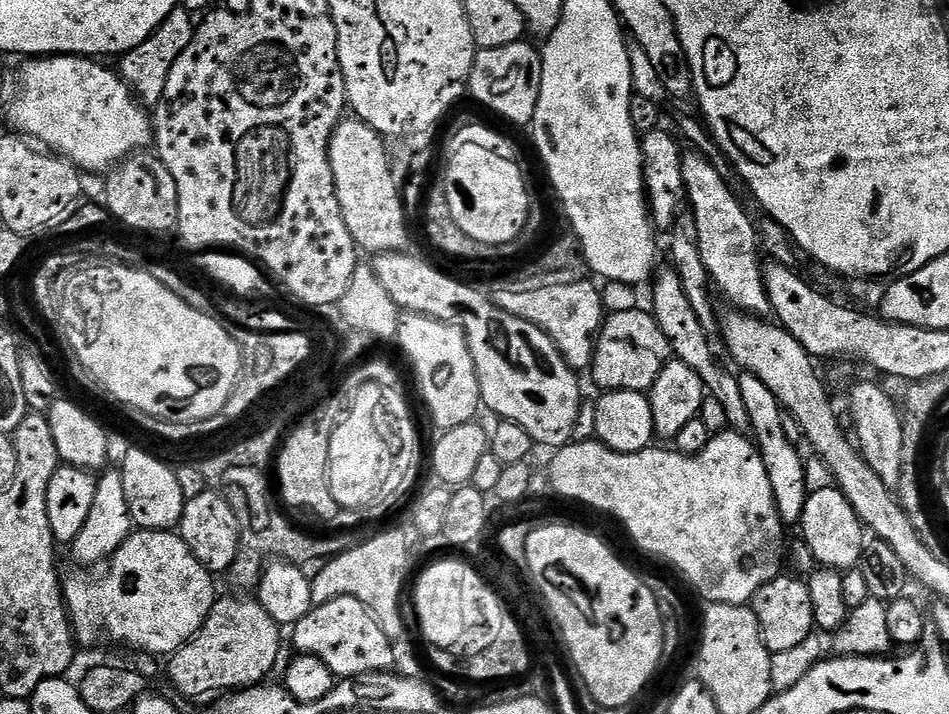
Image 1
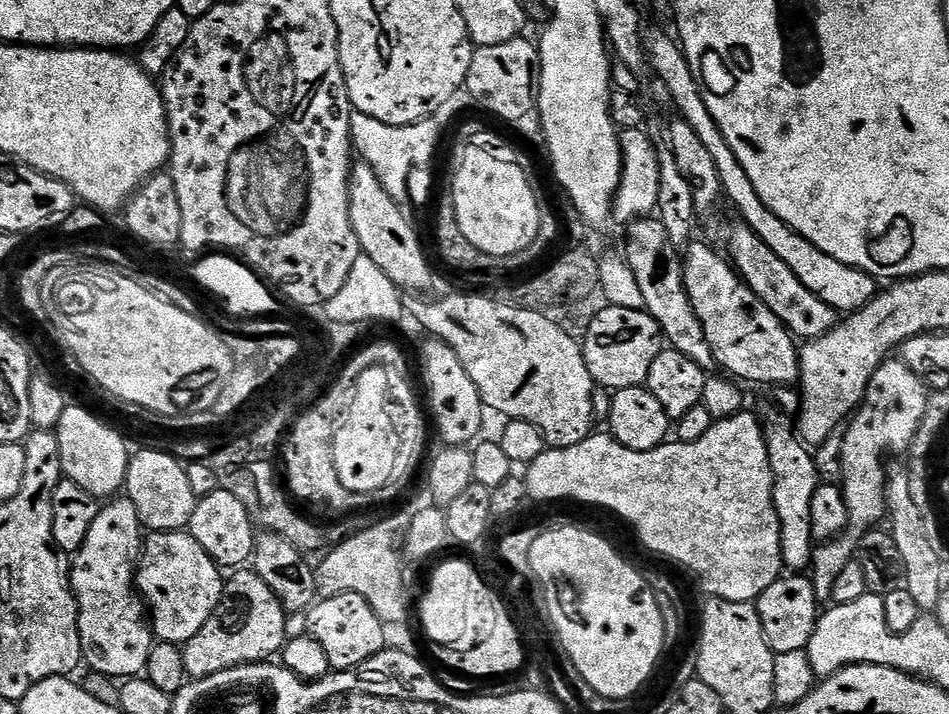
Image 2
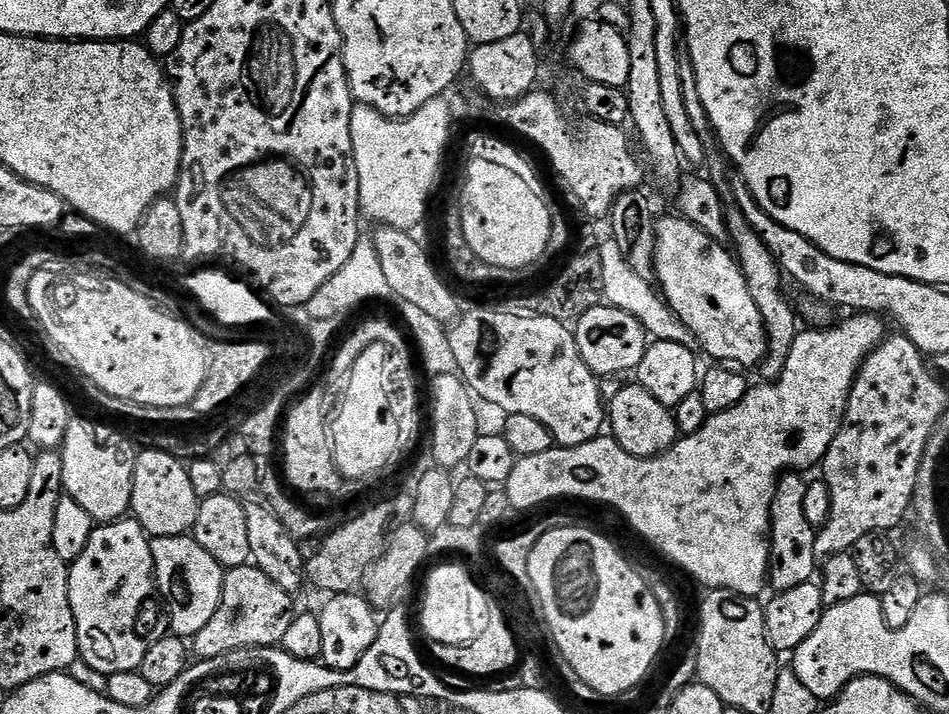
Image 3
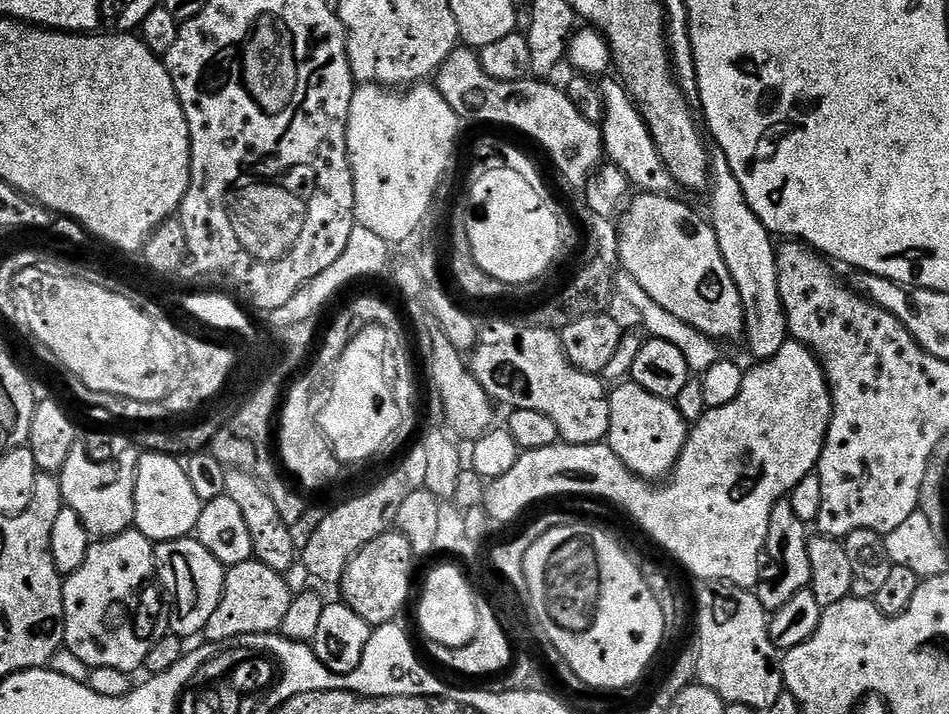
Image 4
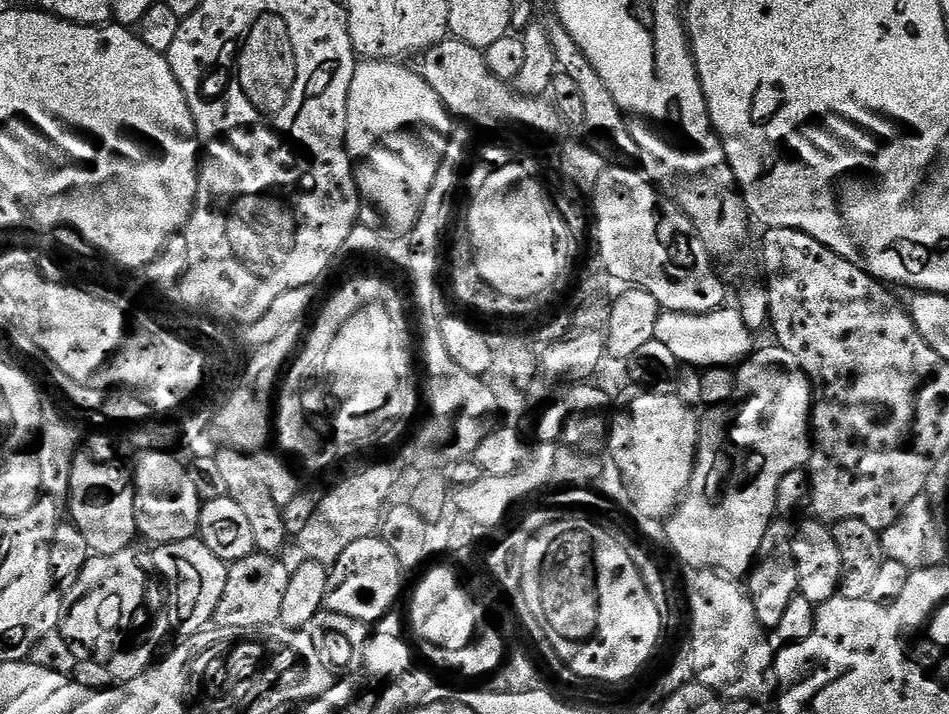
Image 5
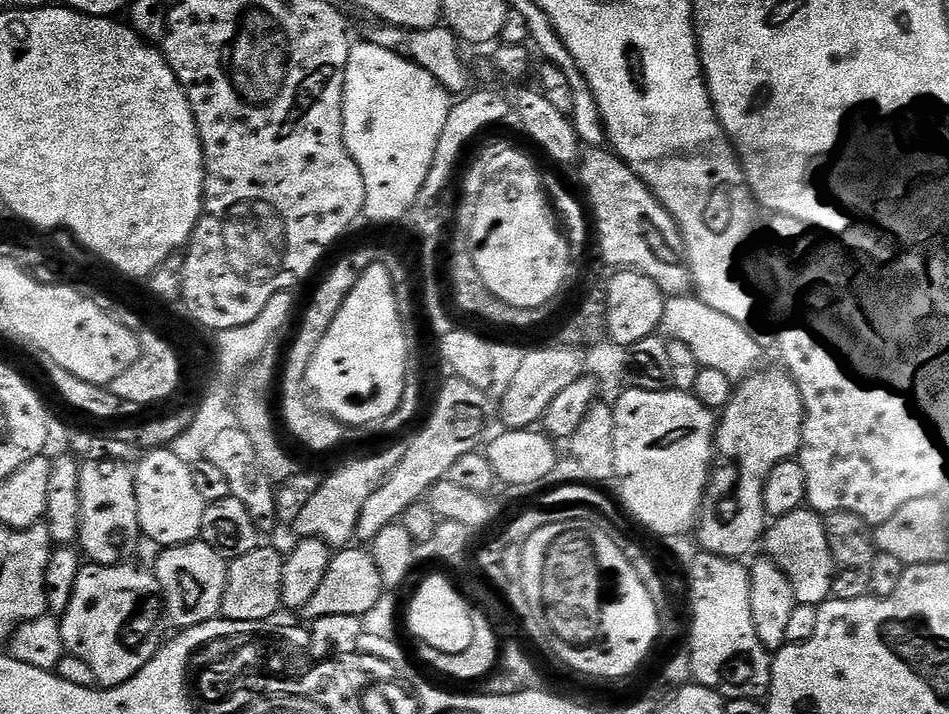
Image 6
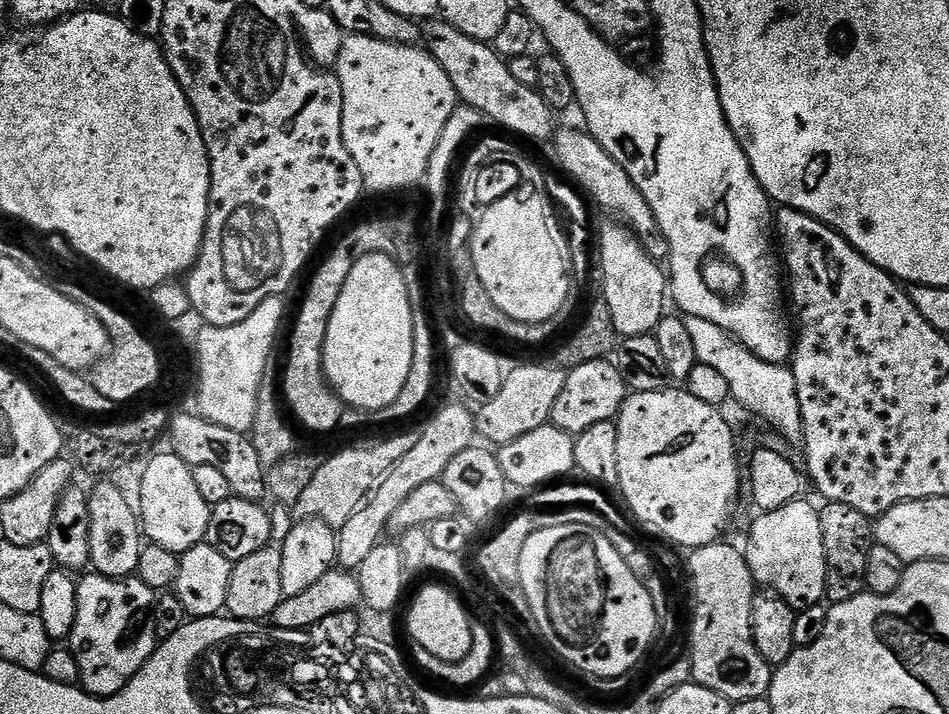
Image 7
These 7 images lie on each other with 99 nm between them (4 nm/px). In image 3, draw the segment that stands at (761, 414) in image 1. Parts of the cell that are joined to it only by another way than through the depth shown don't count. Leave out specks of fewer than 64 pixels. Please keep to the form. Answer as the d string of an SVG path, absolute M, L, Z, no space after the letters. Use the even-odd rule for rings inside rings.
M796 470L785 472L776 484L770 506L772 531L768 554L768 584L773 593L794 590L794 586L807 584L818 572L818 559L815 554L817 529L813 528L810 522L806 522L806 510L804 509L809 481L803 480L800 476L803 475Z

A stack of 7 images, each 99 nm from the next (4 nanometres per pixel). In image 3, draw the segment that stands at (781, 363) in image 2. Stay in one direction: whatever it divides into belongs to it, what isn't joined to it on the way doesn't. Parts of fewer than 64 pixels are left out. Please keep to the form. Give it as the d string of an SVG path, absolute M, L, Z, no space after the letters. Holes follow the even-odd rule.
M679 214L657 219L654 280L664 302L696 336L706 355L748 370L767 354L767 332L736 256L723 247L721 241L707 236Z

